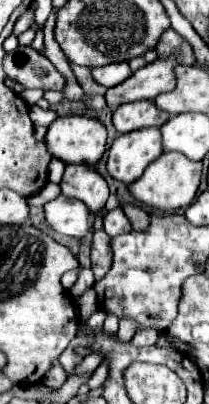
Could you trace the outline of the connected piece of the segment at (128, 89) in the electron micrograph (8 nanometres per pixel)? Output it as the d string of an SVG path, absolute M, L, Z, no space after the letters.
M177 55L167 59L155 59L153 63L137 69L129 79L125 79L121 85L115 85L107 91L105 99L109 107L119 107L129 101L141 101L141 99L155 99L159 93L175 89L175 67L177 67Z

